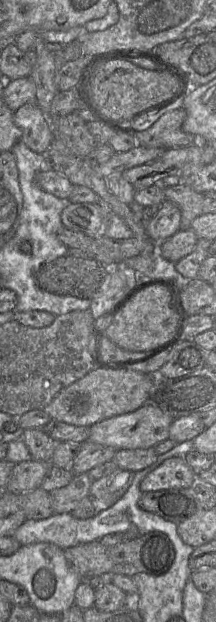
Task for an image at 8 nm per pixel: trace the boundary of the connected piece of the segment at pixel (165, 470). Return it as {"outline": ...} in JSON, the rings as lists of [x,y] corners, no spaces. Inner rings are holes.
{"outline":[[[171,457],[149,472],[140,484],[142,492],[189,489],[197,477],[183,457]]]}

